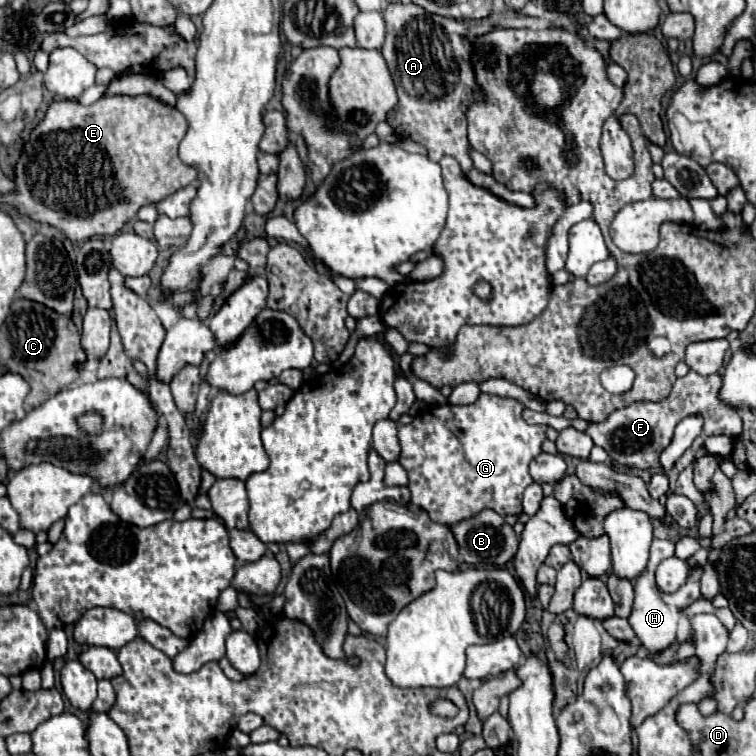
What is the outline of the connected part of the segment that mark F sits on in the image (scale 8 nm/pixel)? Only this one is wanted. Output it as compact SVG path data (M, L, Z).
M689 371L685 377L679 377L671 389L671 395L659 403L631 403L629 407L613 411L603 423L591 423L587 433L591 439L603 447L611 459L639 467L639 469L661 469L661 451L669 447L669 441L673 439L675 425L687 417L689 413L697 411L707 421L707 435L729 435L739 437L743 431L743 423L733 407L721 401L721 375L713 373L709 377L703 377L695 371Z

